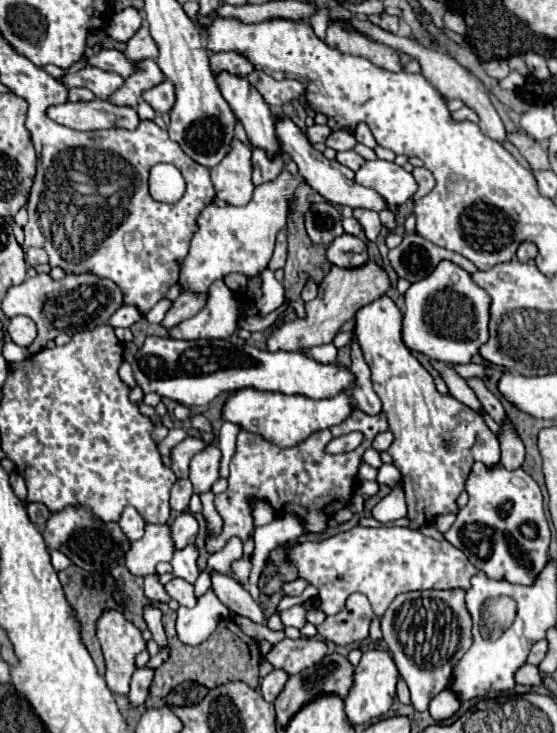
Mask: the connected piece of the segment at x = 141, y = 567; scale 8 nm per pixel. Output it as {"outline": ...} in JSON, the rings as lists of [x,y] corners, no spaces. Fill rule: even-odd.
{"outline":[[[146,525],[146,533],[140,541],[130,545],[124,565],[136,577],[148,577],[156,573],[160,561],[170,561],[174,555],[172,537],[168,525]]]}

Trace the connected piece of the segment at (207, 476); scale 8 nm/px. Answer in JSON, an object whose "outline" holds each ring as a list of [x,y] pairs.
{"outline":[[[216,445],[204,449],[190,461],[190,481],[194,485],[194,493],[202,495],[210,491],[210,487],[218,481],[218,465],[220,465],[220,451]]]}

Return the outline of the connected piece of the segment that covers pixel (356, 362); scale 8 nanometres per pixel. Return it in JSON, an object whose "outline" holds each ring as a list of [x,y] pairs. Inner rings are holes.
{"outline":[[[358,341],[352,343],[352,367],[350,367],[352,375],[354,375],[354,383],[352,383],[352,397],[358,403],[358,409],[364,411],[366,415],[378,415],[382,413],[382,403],[376,395],[376,391],[372,389],[372,381],[370,381],[370,369],[362,357],[362,351],[358,347]]]}

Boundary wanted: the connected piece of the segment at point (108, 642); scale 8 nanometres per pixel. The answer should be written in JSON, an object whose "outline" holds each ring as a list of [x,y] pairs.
{"outline":[[[102,613],[96,635],[106,659],[106,683],[112,693],[128,695],[136,666],[134,657],[146,649],[142,633],[124,619],[122,613]]]}

